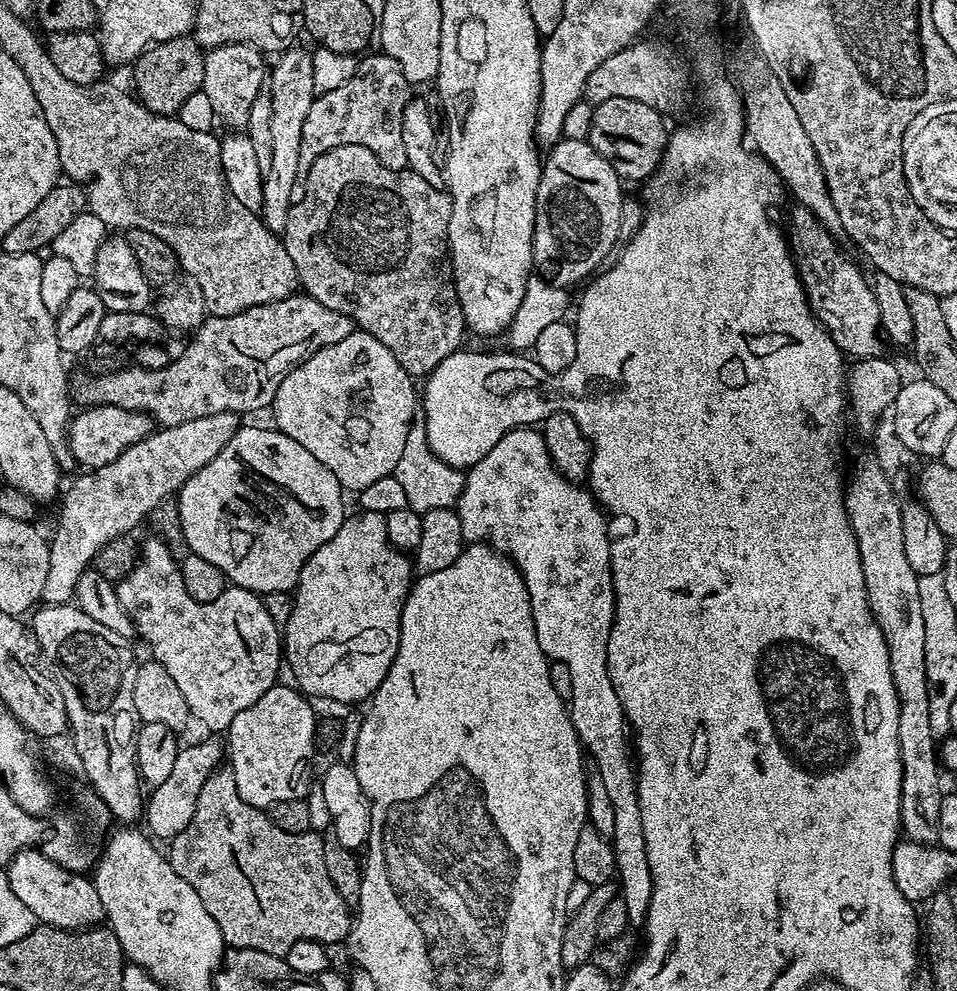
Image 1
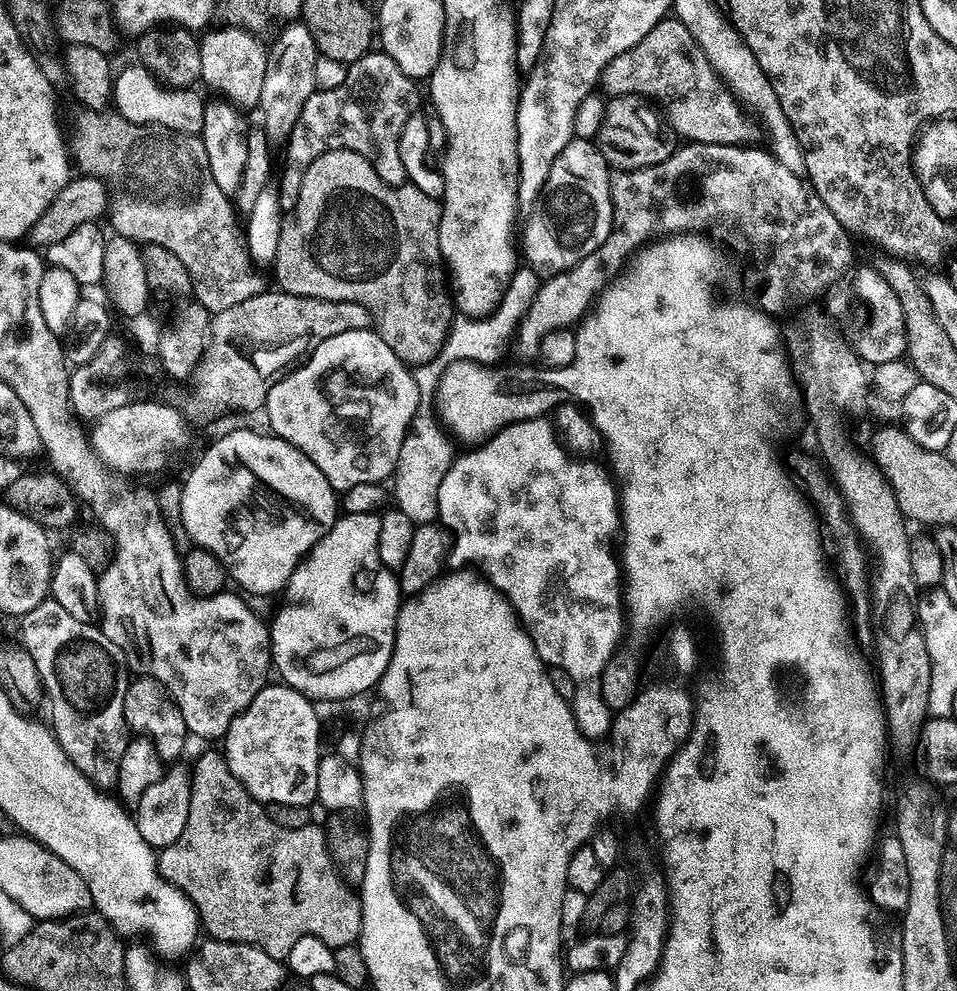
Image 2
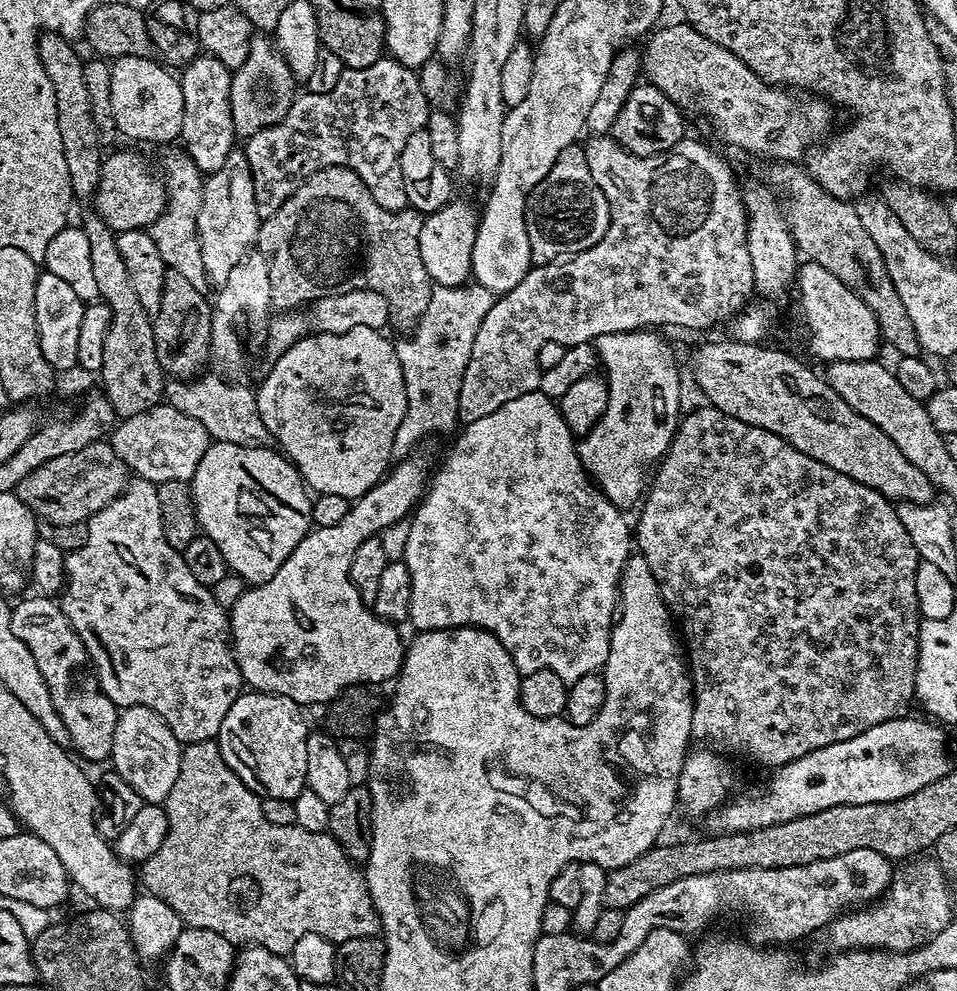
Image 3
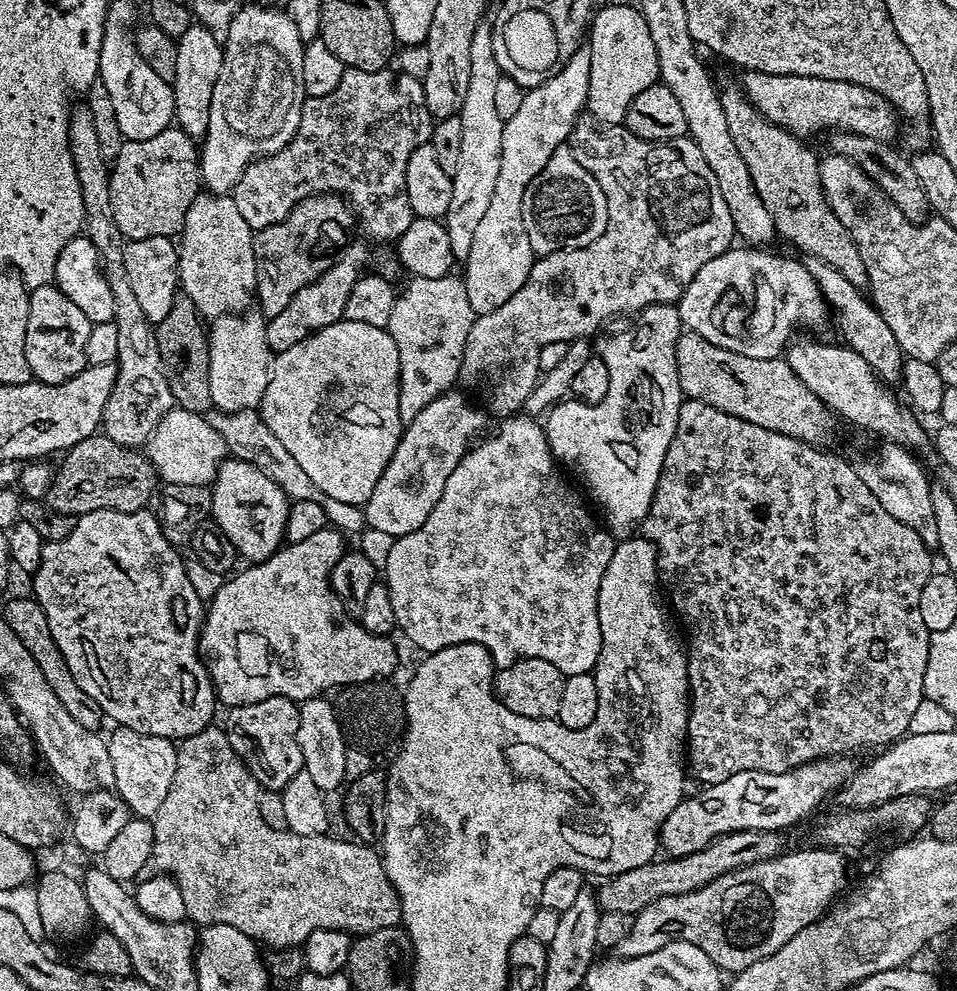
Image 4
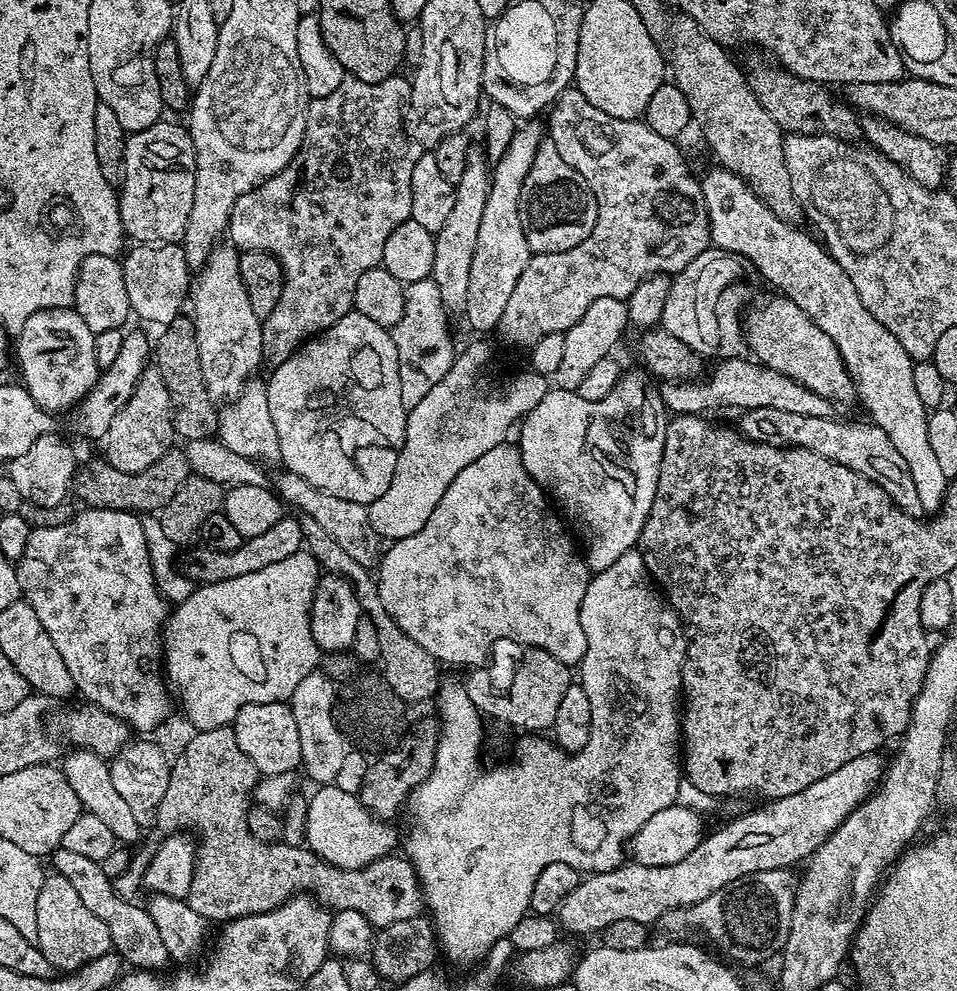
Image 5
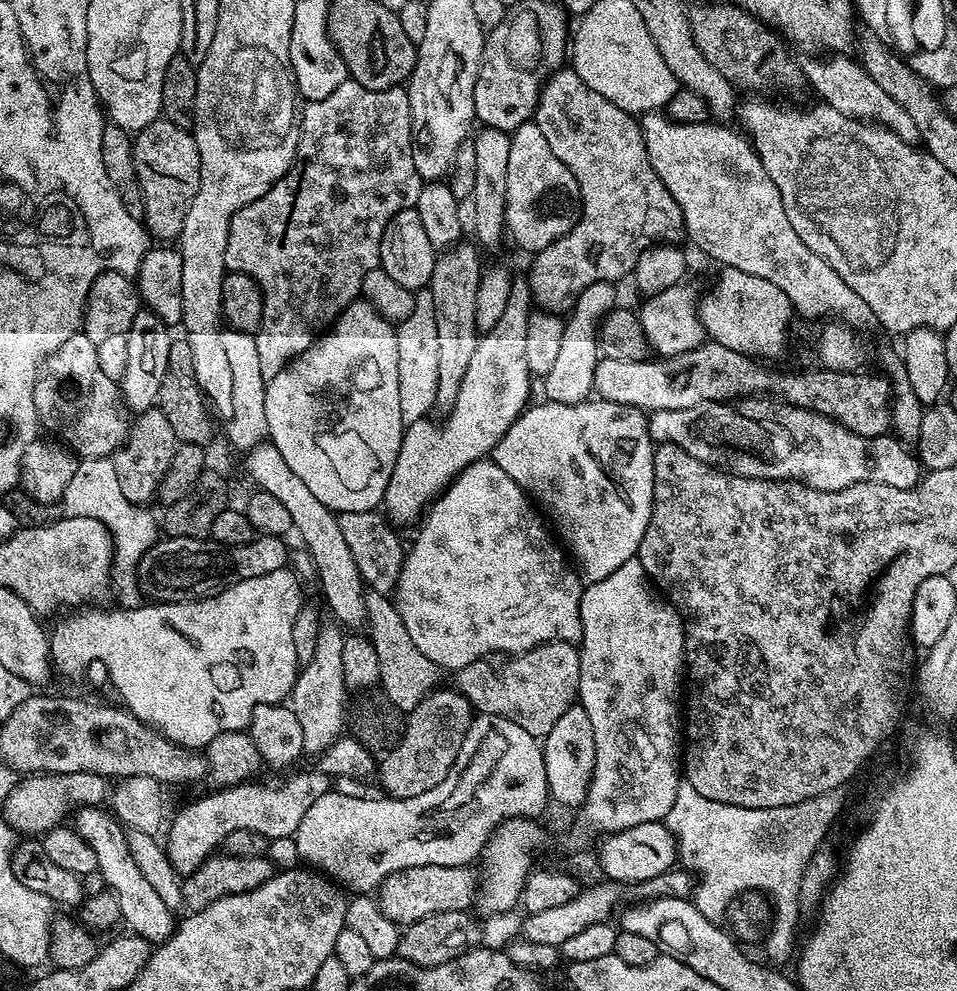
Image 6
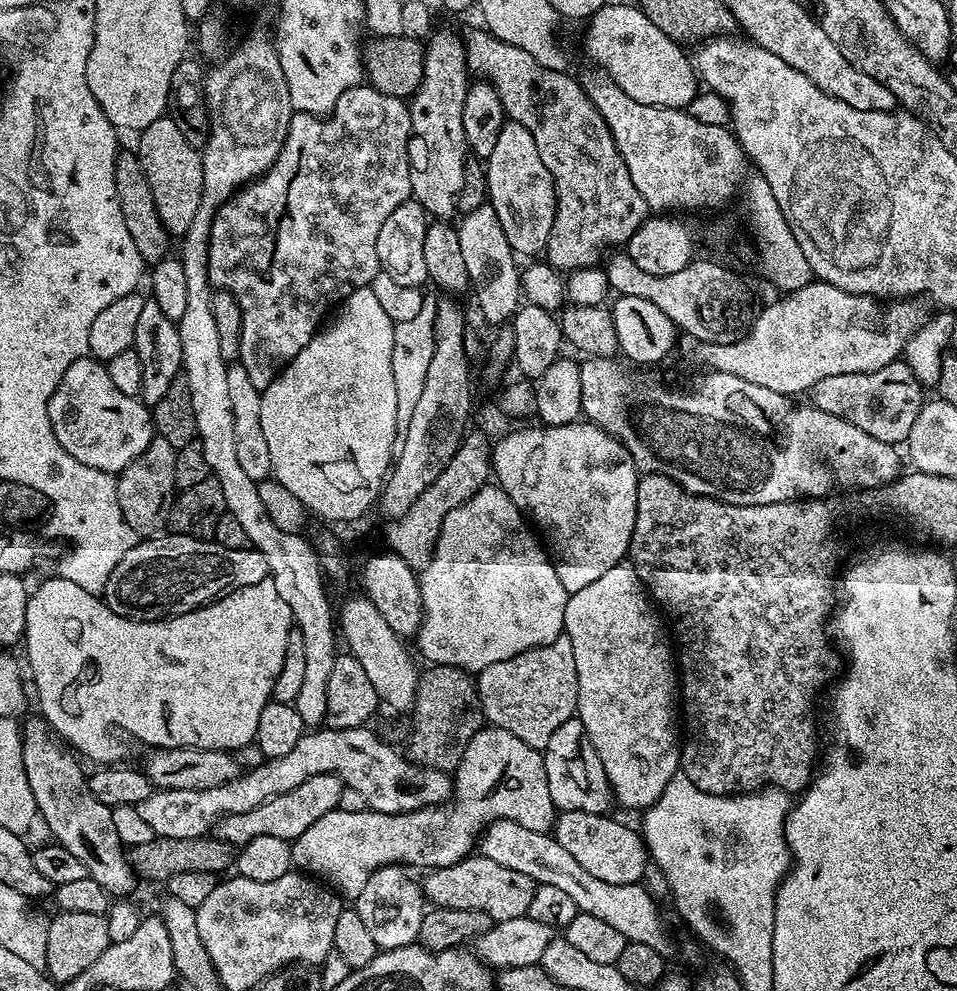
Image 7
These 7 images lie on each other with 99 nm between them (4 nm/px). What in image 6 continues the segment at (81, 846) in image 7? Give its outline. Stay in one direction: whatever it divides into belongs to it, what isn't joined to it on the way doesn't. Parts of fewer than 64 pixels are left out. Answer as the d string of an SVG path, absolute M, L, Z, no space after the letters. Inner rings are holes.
M84 806L75 813L74 831L87 843L97 859L98 870L107 884L107 891L114 897L114 904L120 908L120 920L128 923L133 933L149 942L163 942L174 931L173 909L158 898L154 886L146 882L142 870L138 870L130 854L126 829L111 811L103 807Z

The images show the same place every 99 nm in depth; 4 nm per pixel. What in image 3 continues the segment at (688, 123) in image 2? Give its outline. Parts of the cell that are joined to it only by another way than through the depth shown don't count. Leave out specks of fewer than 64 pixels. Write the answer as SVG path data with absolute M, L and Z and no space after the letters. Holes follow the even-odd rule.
M679 23L668 24L665 28L657 27L647 37L648 45L642 48L640 58L643 79L658 86L658 90L665 92L674 103L681 106L693 104L698 111L705 112L712 119L717 134L726 143L752 156L769 156L772 162L796 162L833 131L834 108L829 101L815 94L804 98L808 100L800 101L796 97L799 95L783 87L767 84L761 76L754 74L754 70L750 70L750 66L746 66L746 62L742 62L742 58L738 58L738 54L730 54L730 50L718 46L718 42L710 42L710 38L698 34L691 24Z

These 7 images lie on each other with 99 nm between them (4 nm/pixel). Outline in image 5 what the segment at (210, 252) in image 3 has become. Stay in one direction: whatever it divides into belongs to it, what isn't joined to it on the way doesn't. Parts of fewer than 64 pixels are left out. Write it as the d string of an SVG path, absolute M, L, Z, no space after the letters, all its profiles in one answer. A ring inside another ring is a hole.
M224 242L213 248L204 267L195 273L190 284L190 315L198 338L198 358L202 361L202 374L206 378L208 392L213 401L228 402L239 396L244 385L253 379L256 367L261 367L262 318L254 314L250 300L246 298L246 286L240 273L240 252L231 243Z

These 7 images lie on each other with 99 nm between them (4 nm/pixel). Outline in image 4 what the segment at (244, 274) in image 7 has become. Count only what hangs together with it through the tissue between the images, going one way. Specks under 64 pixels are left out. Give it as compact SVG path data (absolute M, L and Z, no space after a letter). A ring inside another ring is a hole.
M345 68L342 74L342 82L338 82L338 86L334 86L334 90L330 90L330 94L310 96L305 99L304 105L302 106L302 118L298 122L298 130L287 146L274 154L263 156L261 160L250 162L250 166L246 166L246 170L242 170L242 178L238 178L238 182L232 187L230 193L234 206L238 206L238 214L242 214L242 218L246 220L246 226L250 226L253 230L259 230L266 226L274 226L278 222L282 222L282 218L286 218L286 216L290 214L290 210L293 206L306 198L335 194L344 197L344 199L348 201L349 205L354 209L354 216L358 221L358 228L360 224L361 230L364 231L370 239L395 242L399 240L401 234L408 229L410 222L414 218L412 207L410 206L410 198L406 194L406 162L410 162L410 154L419 144L426 144L431 141L433 123L434 117L428 113L426 98L424 97L424 86L420 78L411 77L410 74L399 70L367 72L366 70L358 70L357 68ZM355 242L349 243L335 257L334 262L329 263L327 270L317 280L310 282L310 286L298 290L298 294L294 294L294 298L290 298L290 306L286 306L286 310L282 310L282 314L271 317L265 323L266 342L272 347L273 353L290 350L290 346L294 346L294 342L302 342L309 334L317 332L318 329L344 319L346 298L350 298L350 290L354 290L354 286L365 271L364 259L367 256L368 252L362 245L355 244Z

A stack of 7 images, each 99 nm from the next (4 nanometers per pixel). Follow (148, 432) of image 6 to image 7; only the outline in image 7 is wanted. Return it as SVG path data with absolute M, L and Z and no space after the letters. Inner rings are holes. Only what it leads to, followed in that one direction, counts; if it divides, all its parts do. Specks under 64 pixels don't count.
M153 435L150 446L146 446L146 450L116 476L116 497L122 518L126 518L137 537L151 538L167 525L172 504L178 495L174 478L177 451L170 442L166 442L166 438Z

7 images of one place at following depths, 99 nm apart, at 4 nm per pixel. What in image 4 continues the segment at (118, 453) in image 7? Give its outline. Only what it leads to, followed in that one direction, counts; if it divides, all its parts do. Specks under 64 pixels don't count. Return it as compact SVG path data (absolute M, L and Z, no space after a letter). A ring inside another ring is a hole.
M55 283L31 289L26 318L26 362L30 362L33 377L41 384L61 384L87 368L86 338L90 338L92 325Z

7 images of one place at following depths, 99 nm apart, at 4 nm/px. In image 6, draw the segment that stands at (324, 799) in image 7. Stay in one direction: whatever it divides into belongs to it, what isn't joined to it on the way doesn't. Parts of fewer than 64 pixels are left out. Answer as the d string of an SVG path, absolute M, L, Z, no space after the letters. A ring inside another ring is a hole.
M313 770L313 772L298 772L294 776L290 777L289 780L284 780L281 784L254 784L256 782L245 782L243 784L235 784L232 787L221 787L219 790L213 791L213 796L204 796L201 800L196 800L193 804L188 805L186 808L182 809L176 817L171 817L170 823L166 828L166 836L168 832L168 844L166 840L166 851L170 862L174 866L174 870L181 876L181 878L187 878L194 874L194 870L198 870L203 866L204 861L208 859L209 856L213 855L223 845L224 840L229 834L234 830L254 830L258 834L262 834L267 837L269 841L286 838L287 836L295 837L298 826L302 823L302 817L306 815L306 810L310 810L310 806L314 806L314 802L318 802L318 798L322 798L322 794L326 794L330 790L330 778L325 772L319 770Z

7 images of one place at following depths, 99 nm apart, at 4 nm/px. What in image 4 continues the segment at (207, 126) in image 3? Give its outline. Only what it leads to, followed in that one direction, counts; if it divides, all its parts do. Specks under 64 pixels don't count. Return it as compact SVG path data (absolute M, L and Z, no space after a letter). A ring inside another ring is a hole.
M193 22L176 40L178 62L174 69L174 78L170 81L174 94L175 127L183 128L187 136L203 138L206 126L210 126L210 98L214 94L214 82L222 71L224 46L221 37L210 34L200 23Z

